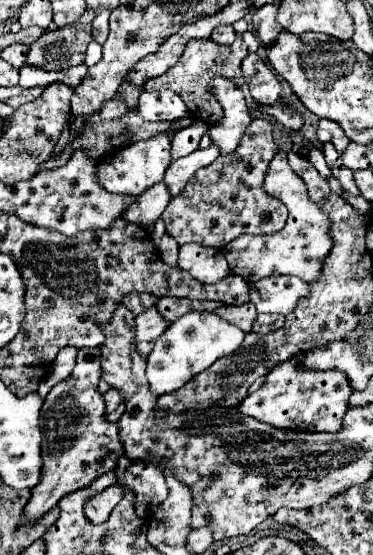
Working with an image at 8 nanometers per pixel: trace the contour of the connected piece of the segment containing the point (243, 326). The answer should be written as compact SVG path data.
M251 303L241 306L223 305L215 312L222 319L237 325L245 333L251 332L253 319L255 319L255 307Z

